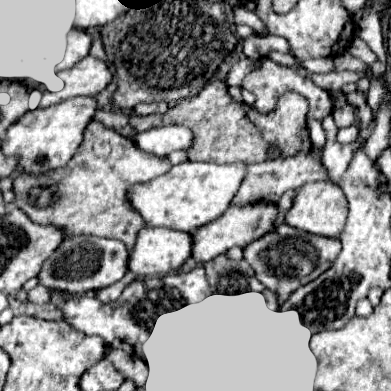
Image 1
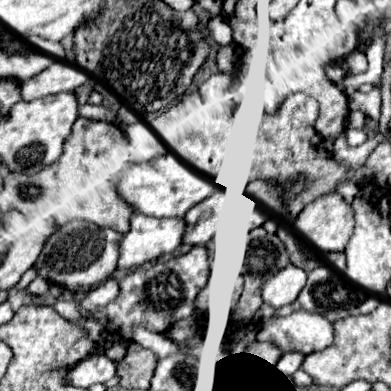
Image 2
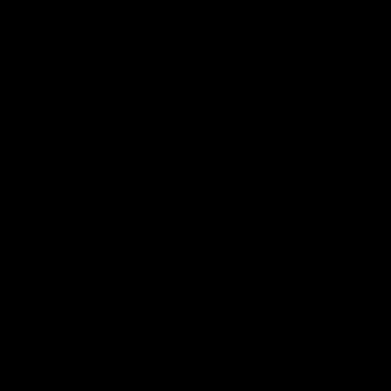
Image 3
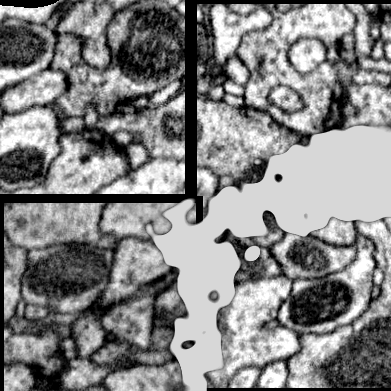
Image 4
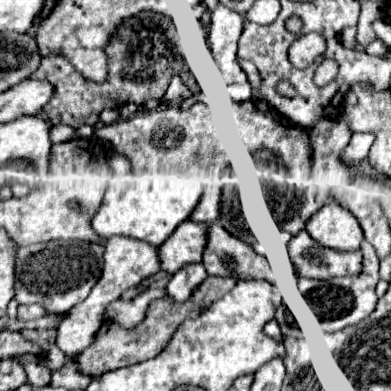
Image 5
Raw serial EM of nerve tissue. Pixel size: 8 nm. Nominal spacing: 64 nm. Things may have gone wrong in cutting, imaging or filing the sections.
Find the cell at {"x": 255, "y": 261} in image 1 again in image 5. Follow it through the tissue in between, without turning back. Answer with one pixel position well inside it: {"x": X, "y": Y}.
{"x": 312, "y": 260}

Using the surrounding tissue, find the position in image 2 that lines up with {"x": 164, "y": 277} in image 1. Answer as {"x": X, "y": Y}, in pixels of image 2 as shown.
{"x": 161, "y": 263}

